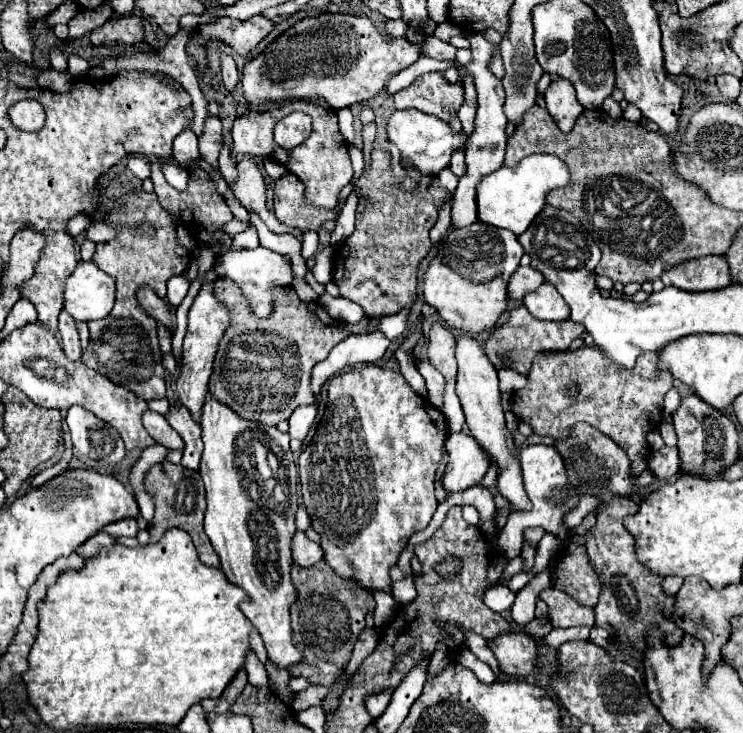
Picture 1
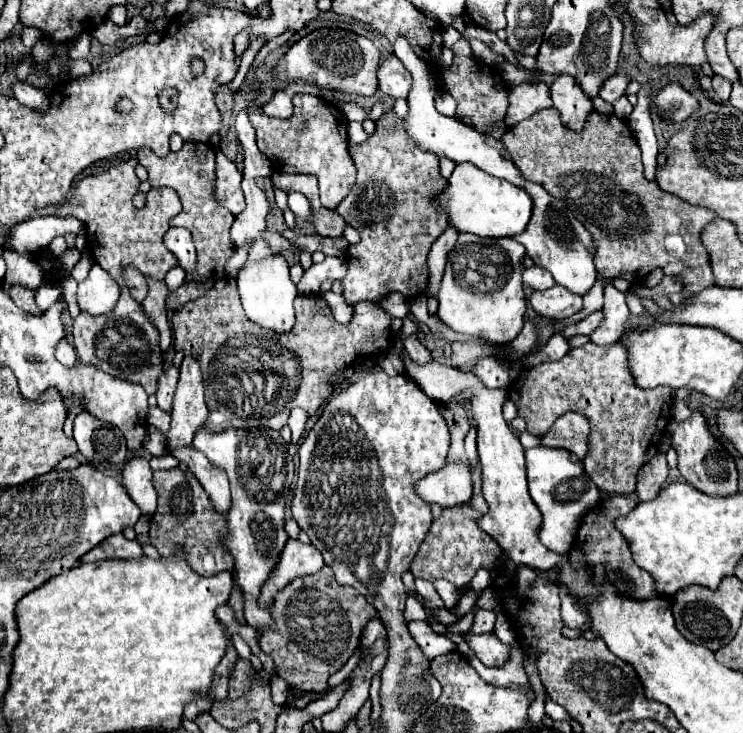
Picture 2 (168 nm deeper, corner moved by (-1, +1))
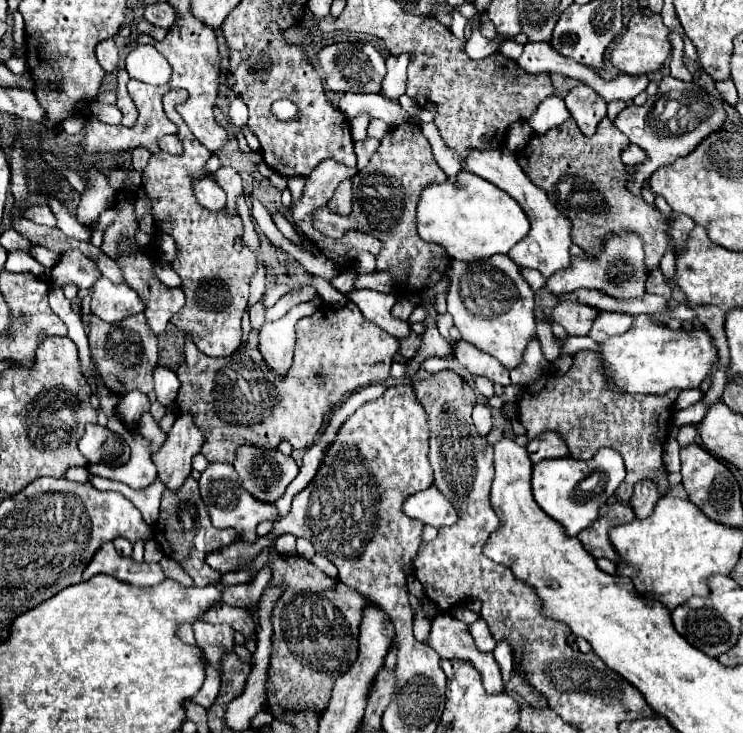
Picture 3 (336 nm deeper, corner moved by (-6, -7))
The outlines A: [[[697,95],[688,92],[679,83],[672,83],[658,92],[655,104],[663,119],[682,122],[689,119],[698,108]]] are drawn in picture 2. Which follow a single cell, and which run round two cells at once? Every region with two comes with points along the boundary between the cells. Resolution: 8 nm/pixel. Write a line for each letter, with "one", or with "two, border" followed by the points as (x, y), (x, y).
A: one

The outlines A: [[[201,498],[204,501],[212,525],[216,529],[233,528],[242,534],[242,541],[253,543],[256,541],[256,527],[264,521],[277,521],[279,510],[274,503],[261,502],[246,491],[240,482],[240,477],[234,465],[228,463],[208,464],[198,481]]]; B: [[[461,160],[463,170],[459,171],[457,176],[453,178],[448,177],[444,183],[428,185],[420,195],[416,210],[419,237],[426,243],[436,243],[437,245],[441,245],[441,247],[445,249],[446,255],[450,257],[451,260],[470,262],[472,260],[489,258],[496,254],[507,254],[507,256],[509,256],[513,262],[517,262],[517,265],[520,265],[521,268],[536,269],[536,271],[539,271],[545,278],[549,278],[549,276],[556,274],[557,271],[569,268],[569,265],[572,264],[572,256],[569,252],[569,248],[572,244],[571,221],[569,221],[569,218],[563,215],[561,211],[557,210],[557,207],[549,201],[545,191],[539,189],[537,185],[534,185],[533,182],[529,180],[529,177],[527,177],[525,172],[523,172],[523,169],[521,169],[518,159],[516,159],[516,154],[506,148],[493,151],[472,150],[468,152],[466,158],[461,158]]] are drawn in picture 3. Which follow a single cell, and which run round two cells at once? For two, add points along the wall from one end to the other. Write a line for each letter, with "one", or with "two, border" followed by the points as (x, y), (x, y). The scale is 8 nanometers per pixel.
A: one
B: two, border (463, 170), (469, 170), (504, 190), (518, 204), (528, 218), (528, 231), (507, 253)

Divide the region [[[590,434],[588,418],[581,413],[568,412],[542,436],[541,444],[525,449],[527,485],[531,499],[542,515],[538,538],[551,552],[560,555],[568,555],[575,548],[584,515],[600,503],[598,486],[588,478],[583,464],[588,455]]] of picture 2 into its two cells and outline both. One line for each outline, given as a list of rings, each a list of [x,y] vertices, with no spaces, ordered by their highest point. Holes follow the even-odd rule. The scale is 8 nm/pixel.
[[[568,412],[561,415],[546,435],[541,444],[550,448],[562,448],[576,455],[583,462],[588,455],[591,426],[588,418],[581,413]]]
[[[539,444],[525,449],[525,464],[530,496],[542,515],[538,538],[551,552],[568,555],[575,548],[577,531],[584,515],[600,503],[598,486],[588,478],[583,462],[562,448]]]

